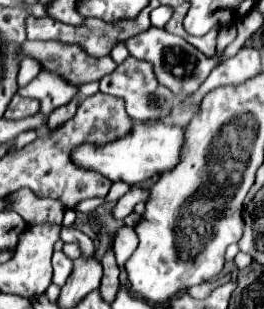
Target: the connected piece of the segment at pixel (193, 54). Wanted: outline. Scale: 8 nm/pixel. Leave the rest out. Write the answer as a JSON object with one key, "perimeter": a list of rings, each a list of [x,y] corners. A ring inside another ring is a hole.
{"perimeter":[[[149,27],[147,31],[135,37],[129,37],[125,45],[133,57],[151,61],[157,71],[157,79],[161,79],[161,83],[165,83],[171,91],[177,91],[181,97],[193,95],[199,89],[199,85],[205,81],[205,77],[211,73],[211,69],[219,65],[225,57],[229,57],[229,55],[207,57],[201,51],[197,51],[193,45],[189,45],[185,39],[181,39],[179,35],[171,35],[159,27]]]}

